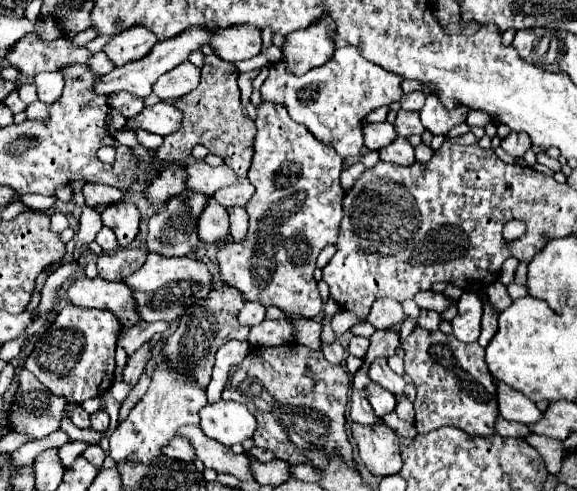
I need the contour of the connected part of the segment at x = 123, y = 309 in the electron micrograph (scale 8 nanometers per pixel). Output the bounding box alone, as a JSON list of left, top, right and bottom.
[66,278,142,334]

